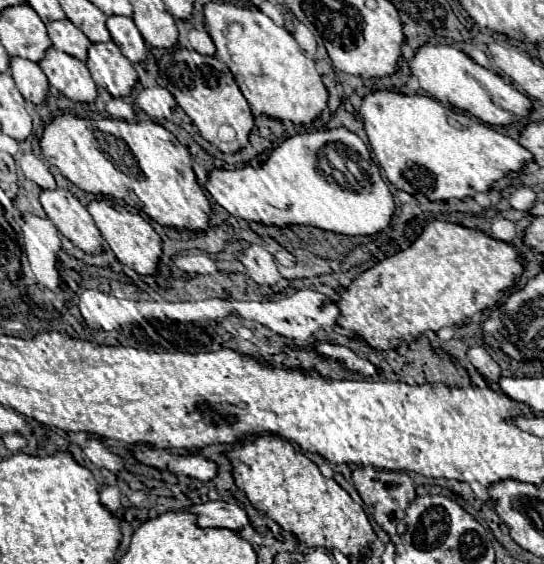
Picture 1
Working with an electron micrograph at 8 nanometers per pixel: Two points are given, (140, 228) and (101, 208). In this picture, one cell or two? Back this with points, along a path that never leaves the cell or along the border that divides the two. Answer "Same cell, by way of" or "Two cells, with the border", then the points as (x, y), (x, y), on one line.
Same cell, by way of (136, 225)

